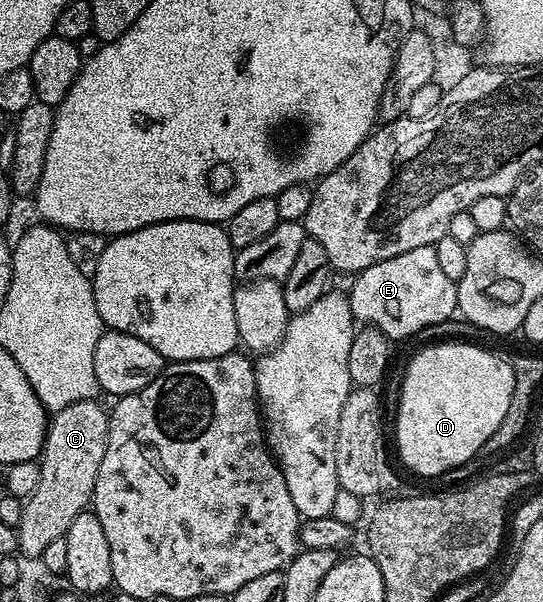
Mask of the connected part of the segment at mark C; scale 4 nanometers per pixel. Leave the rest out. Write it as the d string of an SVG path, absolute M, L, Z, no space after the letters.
M91 398L79 400L75 404L67 404L67 408L56 411L49 419L49 429L45 431L45 449L40 459L39 488L35 488L33 495L24 499L23 520L19 520L17 525L17 544L26 559L40 559L43 548L47 548L51 540L64 538L67 528L71 528L71 520L90 509L95 476L99 476L99 464L103 464L103 452L107 452L109 435L109 415L106 407L101 407L99 403Z

